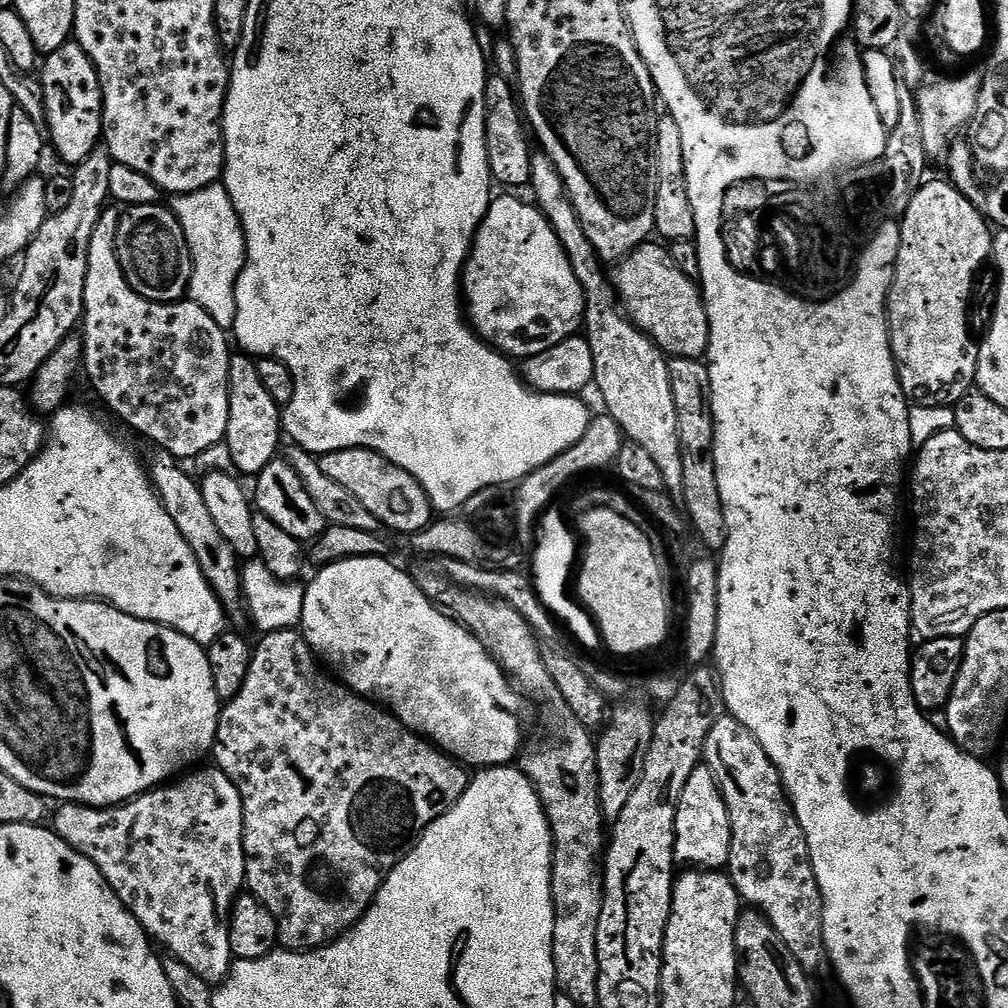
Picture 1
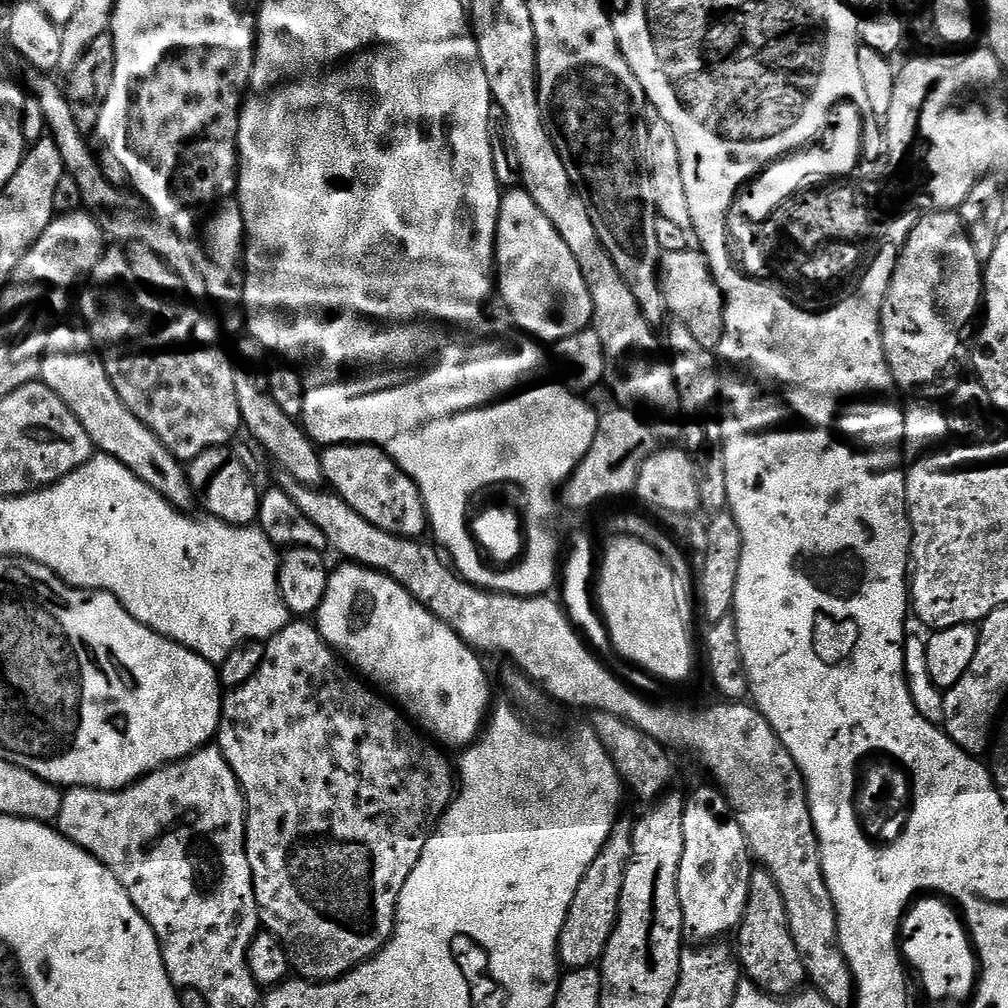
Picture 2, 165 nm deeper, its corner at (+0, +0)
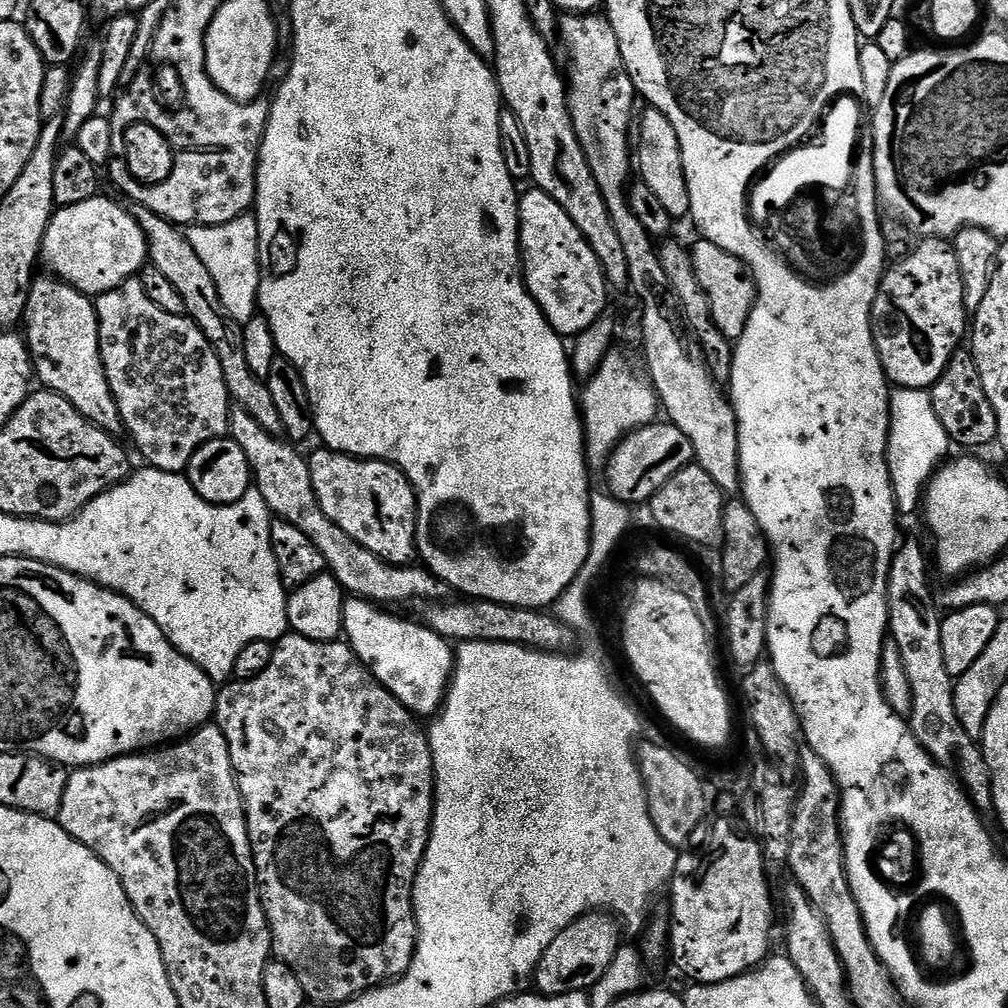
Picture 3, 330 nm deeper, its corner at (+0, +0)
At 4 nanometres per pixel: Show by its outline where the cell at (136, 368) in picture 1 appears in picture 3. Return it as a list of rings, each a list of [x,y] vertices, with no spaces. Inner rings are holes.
[[[133,278],[114,290],[103,292],[95,297],[94,303],[100,327],[100,357],[127,435],[132,435],[147,467],[183,473],[192,455],[203,444],[228,436],[230,397],[218,354],[214,354],[206,334],[202,334],[187,315],[175,316],[166,314],[166,310],[158,310],[158,306],[146,298],[146,290],[139,279]]]

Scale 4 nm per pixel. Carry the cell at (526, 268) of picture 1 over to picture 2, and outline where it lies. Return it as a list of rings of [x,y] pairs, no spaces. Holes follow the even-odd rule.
[[[520,186],[507,189],[500,197],[496,231],[496,284],[498,296],[500,292],[509,314],[520,327],[517,329],[537,342],[570,338],[570,334],[578,334],[592,323],[592,299],[586,278],[582,278],[582,270],[578,270],[578,258],[570,254],[570,246],[562,242],[562,234],[558,234],[554,222],[538,210],[538,202],[534,202],[534,198],[530,198],[530,194]]]

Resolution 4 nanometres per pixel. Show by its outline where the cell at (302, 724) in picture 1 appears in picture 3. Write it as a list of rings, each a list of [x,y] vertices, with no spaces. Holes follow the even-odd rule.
[[[285,634],[282,639],[275,641],[274,658],[270,658],[270,666],[258,674],[258,678],[249,680],[236,680],[228,682],[217,691],[216,711],[214,713],[214,723],[216,727],[226,734],[226,742],[230,746],[230,762],[234,766],[236,775],[236,785],[240,791],[240,797],[244,803],[244,817],[248,823],[248,837],[252,847],[252,861],[256,867],[256,882],[260,889],[260,905],[264,908],[264,913],[268,919],[268,929],[272,935],[272,956],[281,960],[290,970],[294,970],[298,982],[302,982],[302,990],[309,1001],[316,1004],[336,1004],[342,1006],[347,1000],[353,1000],[356,996],[361,996],[363,992],[368,992],[371,988],[379,988],[380,985],[389,983],[404,975],[410,966],[410,962],[416,953],[416,911],[412,905],[412,887],[416,884],[416,871],[420,868],[420,863],[424,861],[424,852],[428,848],[428,836],[432,833],[432,813],[434,811],[434,789],[436,787],[436,775],[434,774],[434,758],[428,745],[427,731],[422,727],[421,721],[409,712],[390,690],[386,690],[375,680],[365,665],[354,654],[354,650],[346,642],[314,642],[310,638],[302,638],[295,634]]]

